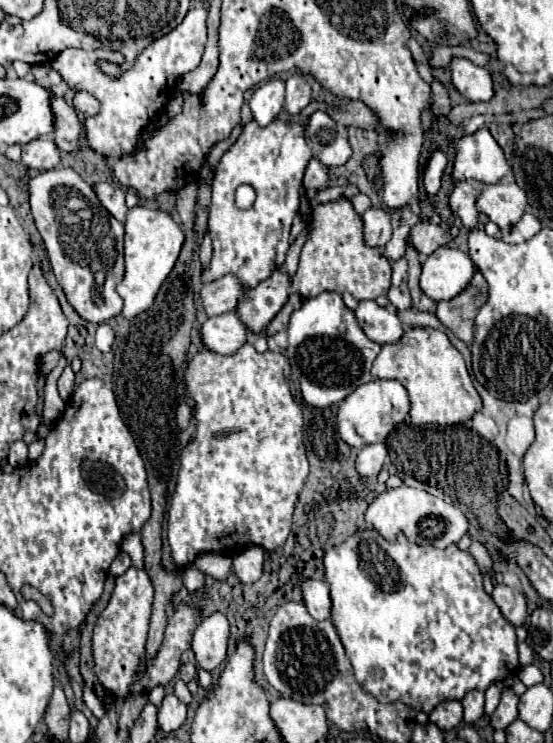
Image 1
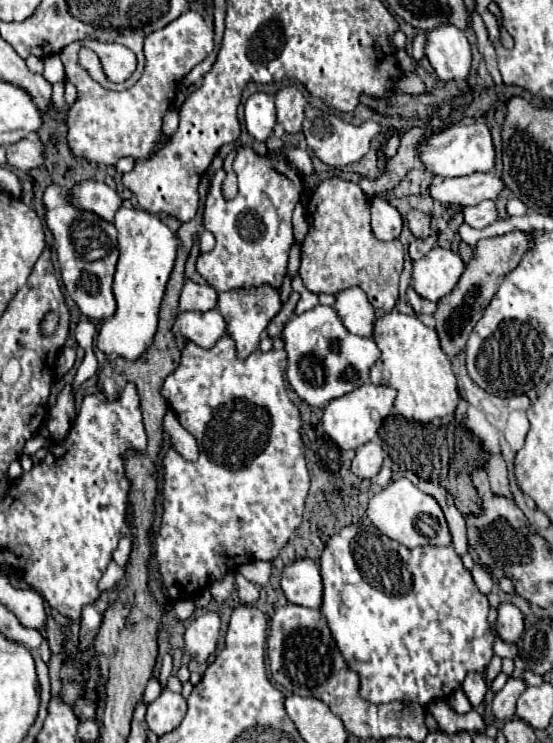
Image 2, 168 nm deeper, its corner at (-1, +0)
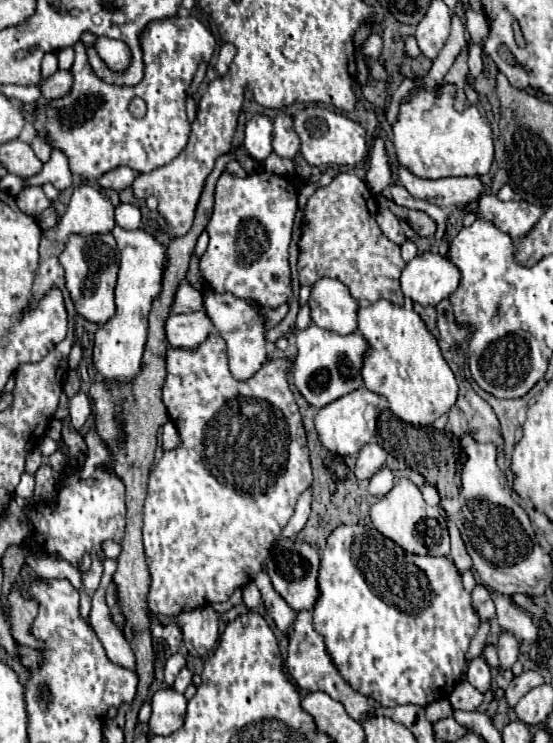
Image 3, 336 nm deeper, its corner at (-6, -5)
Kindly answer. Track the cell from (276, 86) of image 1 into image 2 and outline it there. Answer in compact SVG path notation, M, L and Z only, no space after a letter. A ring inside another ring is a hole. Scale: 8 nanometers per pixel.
M257 92L245 102L245 126L257 142L265 142L275 128L275 98Z

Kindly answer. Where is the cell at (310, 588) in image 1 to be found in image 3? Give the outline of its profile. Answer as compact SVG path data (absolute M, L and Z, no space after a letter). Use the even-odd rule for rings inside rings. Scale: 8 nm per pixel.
M280 539L272 545L270 555L266 559L266 567L272 579L274 589L282 595L282 599L294 609L314 609L320 591L318 591L318 569L320 569L320 555L316 549L312 549L308 543L298 539ZM280 553L280 555L278 555Z

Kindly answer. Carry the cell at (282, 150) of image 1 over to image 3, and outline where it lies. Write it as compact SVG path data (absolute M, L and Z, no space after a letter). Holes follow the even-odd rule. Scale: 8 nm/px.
M224 171L216 185L216 205L214 213L206 225L210 243L206 253L200 257L200 275L216 293L232 293L236 297L248 297L262 307L278 307L292 295L290 285L290 265L288 247L292 239L292 225L298 211L298 191L296 185L280 175L266 175L266 171L256 171L246 177L236 177Z

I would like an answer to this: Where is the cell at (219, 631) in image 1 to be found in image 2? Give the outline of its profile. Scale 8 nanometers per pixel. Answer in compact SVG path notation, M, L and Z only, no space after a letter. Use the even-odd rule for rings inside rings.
M207 612L191 620L185 630L185 650L197 662L207 662L217 648L221 620L217 612Z

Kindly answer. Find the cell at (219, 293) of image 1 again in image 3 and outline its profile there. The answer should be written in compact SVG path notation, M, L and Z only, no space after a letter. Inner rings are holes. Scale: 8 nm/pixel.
M182 281L182 285L178 287L178 293L174 297L174 305L172 305L172 313L192 313L192 311L200 311L204 307L204 297L198 289L194 289L188 281Z

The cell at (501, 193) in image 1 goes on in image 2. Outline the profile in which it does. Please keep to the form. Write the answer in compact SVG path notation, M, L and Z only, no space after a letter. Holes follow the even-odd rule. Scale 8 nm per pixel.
M475 172L473 176L461 178L445 178L433 182L427 192L435 202L441 204L459 204L459 206L475 206L483 198L495 200L503 190L503 180L491 172L481 174Z

